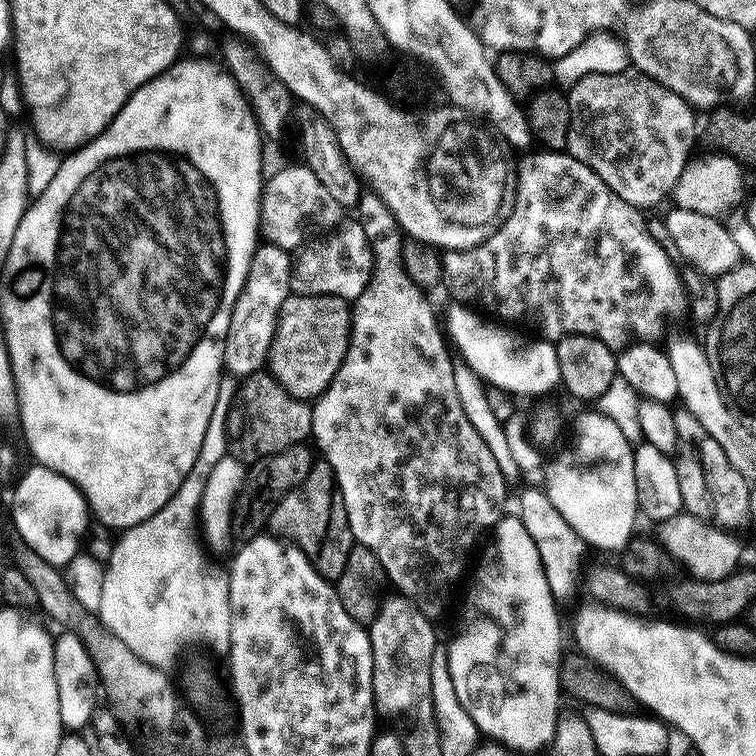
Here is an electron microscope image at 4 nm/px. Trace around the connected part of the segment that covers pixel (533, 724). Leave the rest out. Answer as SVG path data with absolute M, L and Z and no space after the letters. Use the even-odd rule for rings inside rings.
M508 514L499 520L496 523L492 538L492 545L485 550L484 557L481 558L480 565L476 568L476 577L473 578L472 585L468 588L468 597L464 600L464 629L453 638L452 645L447 645L446 648L448 665L450 666L450 678L454 682L454 694L458 694L458 702L462 702L466 714L470 714L470 718L474 718L476 723L475 731L481 737L483 737L482 735L489 736L492 739L489 741L513 748L517 754L536 752L539 748L546 747L547 749L553 743L556 736L557 717L562 712L562 707L560 707L560 700L562 701L560 690L562 651L560 652L560 616L556 613L557 597L548 584L548 575L544 572L540 555L534 546L534 538L530 538L530 534L526 534L526 526L522 526L519 515L512 514L511 516L511 514Z

